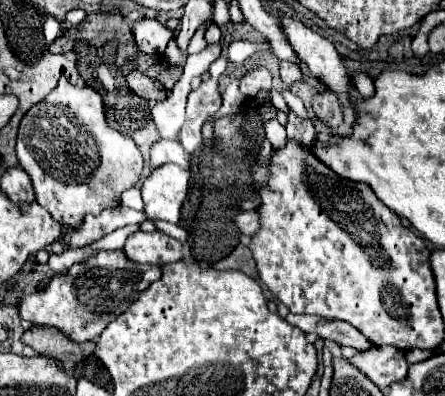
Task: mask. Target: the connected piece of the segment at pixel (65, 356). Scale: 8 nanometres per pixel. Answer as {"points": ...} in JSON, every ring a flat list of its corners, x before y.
{"points":[[32,326,22,334,22,342,46,358,54,358,64,370,74,368,94,352,94,342,74,342,62,332,48,326]]}

